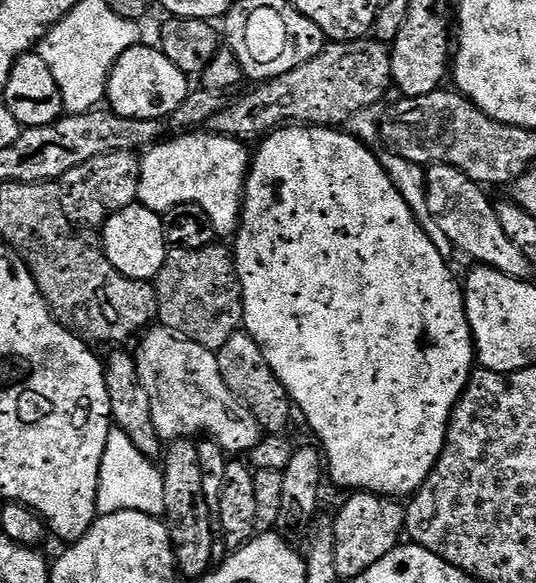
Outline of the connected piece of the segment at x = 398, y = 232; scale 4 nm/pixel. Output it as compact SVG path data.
M289 124L272 131L255 147L250 158L248 178L244 182L244 200L240 211L240 224L234 235L234 261L236 276L240 280L240 297L244 299L243 329L258 344L262 356L286 388L289 399L304 413L310 429L316 433L315 441L322 451L326 474L344 492L367 492L393 500L411 496L419 490L428 474L440 459L448 435L452 409L474 373L474 347L468 317L464 311L461 283L452 279L445 255L434 248L404 197L398 192L382 168L379 157L373 155L352 134L330 126Z

